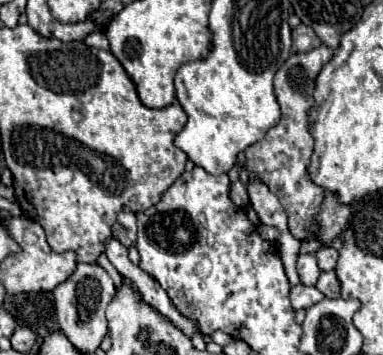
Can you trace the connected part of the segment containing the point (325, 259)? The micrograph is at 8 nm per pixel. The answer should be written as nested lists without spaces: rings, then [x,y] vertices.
[[[321,248],[321,250],[315,252],[315,258],[317,258],[321,272],[331,272],[331,270],[335,270],[339,254],[337,254],[335,248]]]

